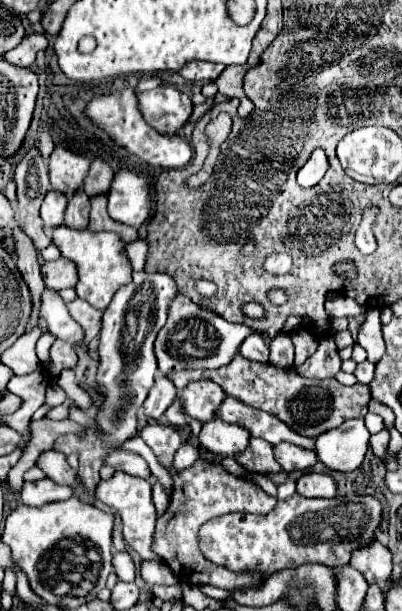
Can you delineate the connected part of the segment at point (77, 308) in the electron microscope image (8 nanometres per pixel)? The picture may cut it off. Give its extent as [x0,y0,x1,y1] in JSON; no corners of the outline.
[67,297,103,343]

